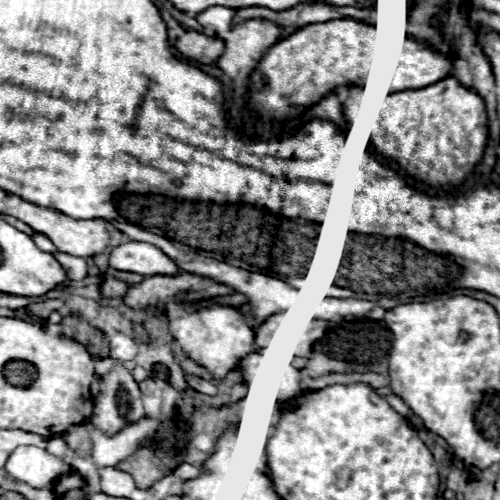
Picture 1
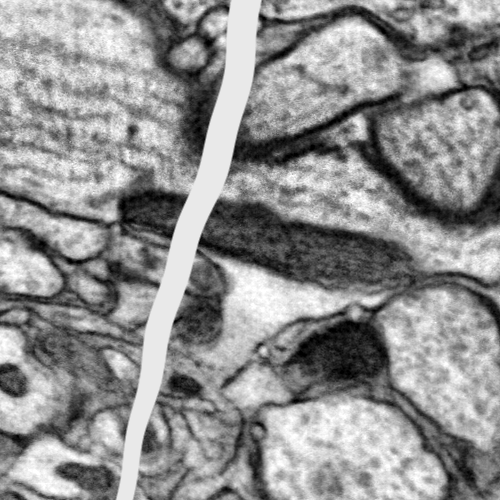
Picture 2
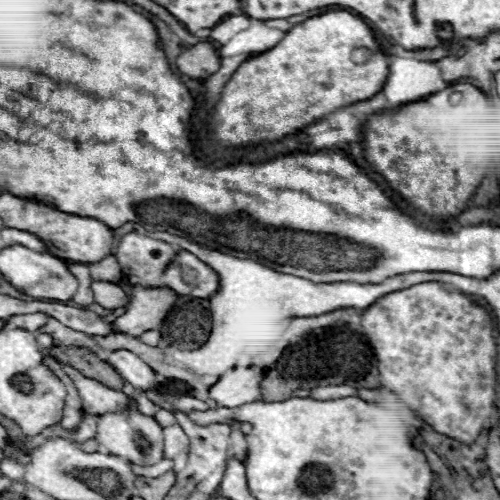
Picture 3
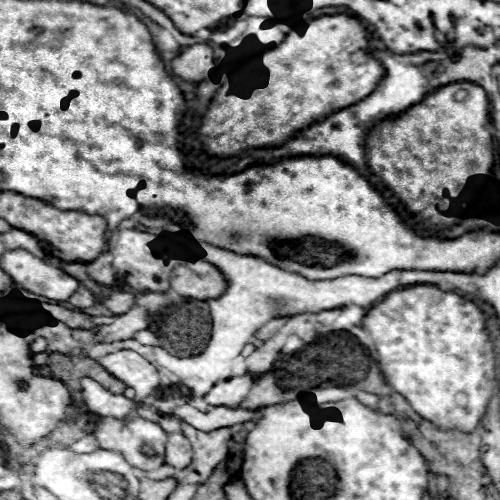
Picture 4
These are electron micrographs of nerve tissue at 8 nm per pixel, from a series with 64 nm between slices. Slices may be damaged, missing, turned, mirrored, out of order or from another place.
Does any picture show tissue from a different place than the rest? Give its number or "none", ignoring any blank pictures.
none

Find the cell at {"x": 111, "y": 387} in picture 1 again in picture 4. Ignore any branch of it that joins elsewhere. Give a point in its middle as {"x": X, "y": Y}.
{"x": 143, "y": 443}

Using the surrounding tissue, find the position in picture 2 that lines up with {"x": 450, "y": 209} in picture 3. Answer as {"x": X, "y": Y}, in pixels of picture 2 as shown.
{"x": 465, "y": 211}

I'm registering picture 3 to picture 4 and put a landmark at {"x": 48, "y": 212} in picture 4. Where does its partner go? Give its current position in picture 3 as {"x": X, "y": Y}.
{"x": 48, "y": 212}

